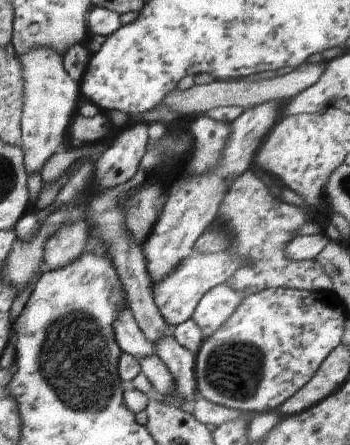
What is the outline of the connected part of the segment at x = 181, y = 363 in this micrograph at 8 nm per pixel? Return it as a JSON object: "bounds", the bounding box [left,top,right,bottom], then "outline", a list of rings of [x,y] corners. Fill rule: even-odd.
{"bounds":[154,336,198,408],"outline":[[[175,336],[158,338],[154,349],[170,370],[170,374],[174,376],[174,396],[161,396],[161,399],[176,408],[196,400],[198,393],[194,376],[195,355],[180,346]]]}

